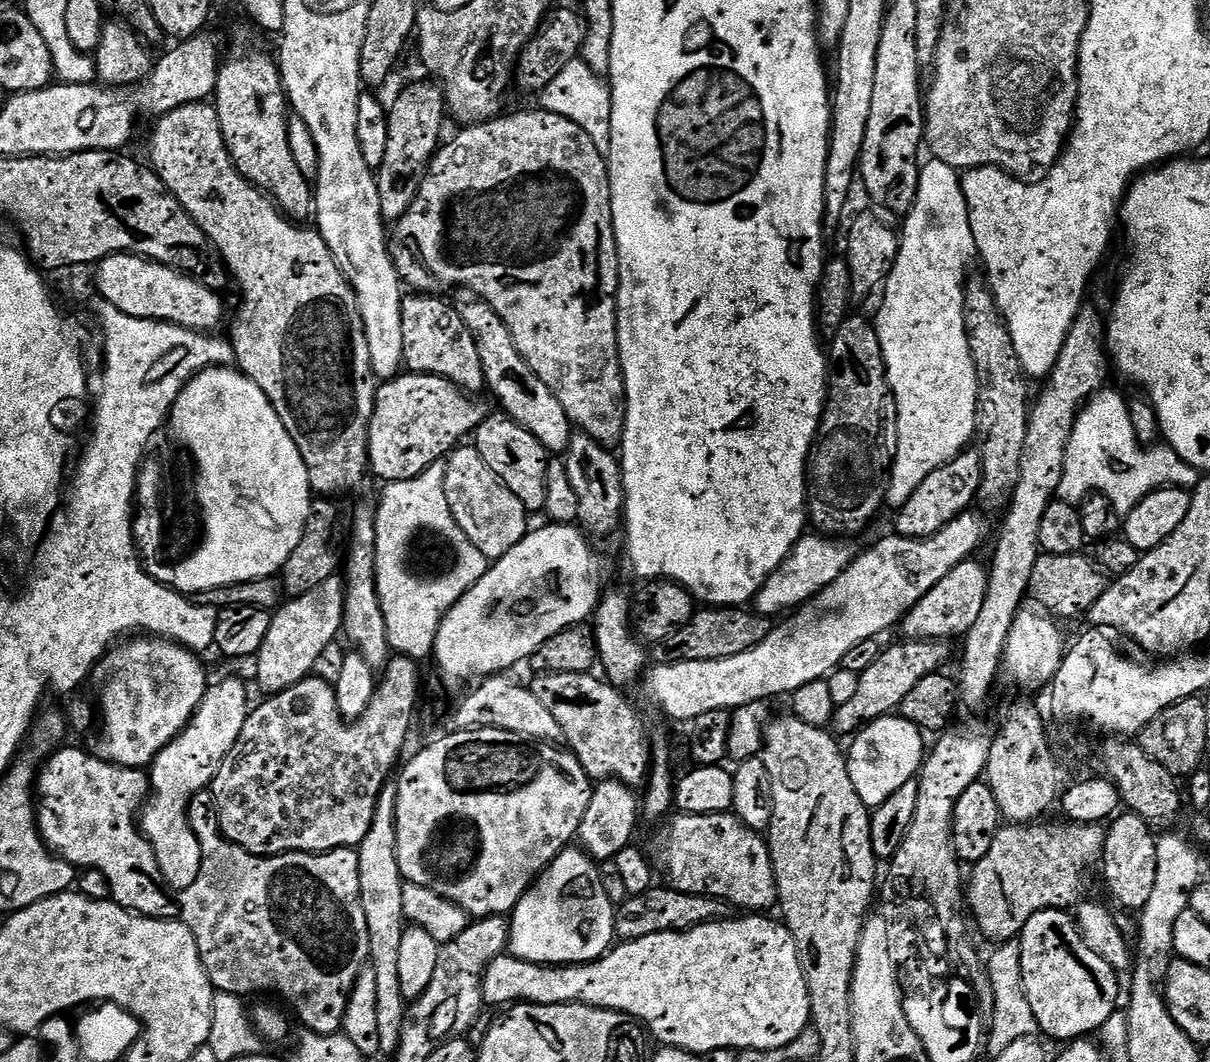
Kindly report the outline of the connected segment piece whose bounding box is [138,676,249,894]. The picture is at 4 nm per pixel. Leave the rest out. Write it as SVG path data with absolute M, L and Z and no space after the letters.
M228 676L225 680L209 683L206 694L198 706L198 710L190 718L181 732L163 748L150 765L150 792L142 811L138 816L138 827L148 839L154 850L158 866L162 870L164 883L173 893L178 894L190 886L194 886L194 878L198 878L198 870L202 870L202 846L188 821L188 805L199 792L205 791L218 774L220 763L234 750L234 742L238 742L238 734L242 734L242 726L246 722L249 709L244 708L244 684L236 676Z

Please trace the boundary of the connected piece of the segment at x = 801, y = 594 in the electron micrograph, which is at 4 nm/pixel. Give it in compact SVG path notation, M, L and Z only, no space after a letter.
M824 534L801 536L797 544L792 547L791 554L780 563L778 570L774 570L774 574L770 574L770 578L760 588L760 593L756 595L754 601L755 611L762 616L776 618L779 612L789 611L788 613L791 613L793 610L815 601L820 591L832 584L834 578L838 578L838 574L842 574L846 570L846 566L850 566L850 562L856 559L857 549L852 549L848 544L851 543L847 539L829 538Z

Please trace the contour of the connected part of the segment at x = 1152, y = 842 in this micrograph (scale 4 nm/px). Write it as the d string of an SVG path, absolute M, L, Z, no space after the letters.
M1124 810L1119 813L1107 825L1104 833L1104 854L1102 857L1102 868L1104 864L1104 884L1108 887L1108 892L1121 904L1121 909L1139 910L1146 906L1146 901L1150 899L1150 893L1154 891L1154 878L1158 875L1158 850L1156 849L1157 833L1152 831L1151 826L1138 814Z

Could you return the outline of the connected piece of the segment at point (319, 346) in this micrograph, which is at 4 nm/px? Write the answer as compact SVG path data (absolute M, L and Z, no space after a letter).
M211 103L187 104L176 108L172 112L167 112L165 116L159 117L155 124L156 129L152 132L152 141L148 144L149 158L147 157L152 171L175 194L178 202L182 202L182 206L190 214L190 218L194 218L194 222L198 222L198 226L207 234L209 245L214 249L215 255L217 252L224 259L225 266L232 271L232 276L236 279L237 286L240 287L240 309L236 312L236 321L233 322L232 333L230 333L232 349L236 355L235 367L252 379L258 386L258 390L262 390L262 394L266 394L266 398L270 398L278 418L282 418L282 426L286 426L290 438L294 438L294 446L298 446L298 450L306 462L313 493L320 498L337 498L336 496L342 495L343 492L354 491L363 482L364 472L366 476L369 471L368 427L370 418L374 414L378 387L378 378L374 374L374 366L370 362L370 342L366 342L366 330L362 322L362 314L358 310L356 291L348 284L348 279L336 265L336 260L326 246L326 242L320 237L319 231L315 227L304 228L308 226L301 226L299 223L293 222L276 207L271 196L249 184L247 178L235 168L232 164L232 156L224 147L218 114Z

